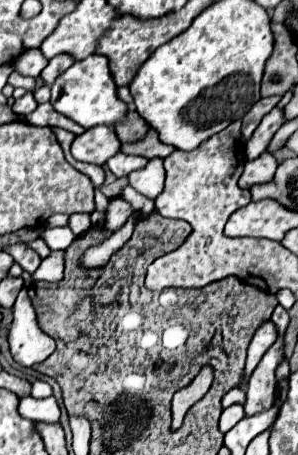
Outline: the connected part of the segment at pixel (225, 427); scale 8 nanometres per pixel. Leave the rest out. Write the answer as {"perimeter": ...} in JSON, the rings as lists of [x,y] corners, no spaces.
{"perimeter":[[[230,405],[230,407],[226,407],[226,409],[222,411],[222,415],[220,415],[220,431],[222,431],[222,433],[230,431],[232,425],[236,425],[242,417],[244,417],[242,405]]]}

